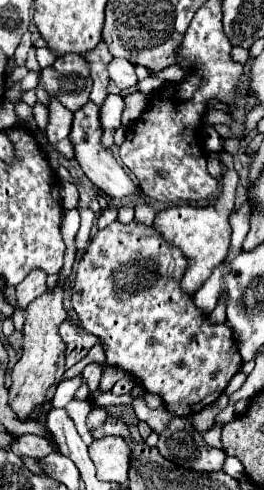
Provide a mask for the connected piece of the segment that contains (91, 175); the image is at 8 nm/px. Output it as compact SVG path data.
M89 101L85 107L81 107L81 109L75 111L75 115L73 115L73 129L71 129L71 135L69 135L69 141L71 141L73 151L75 151L75 159L77 159L79 167L83 169L85 177L95 187L99 187L101 191L105 191L113 201L121 201L123 197L141 193L141 189L129 179L129 175L125 173L125 169L117 163L117 159L113 157L111 149L103 147L101 135L103 135L103 127L101 127L101 121L99 121L99 107Z

